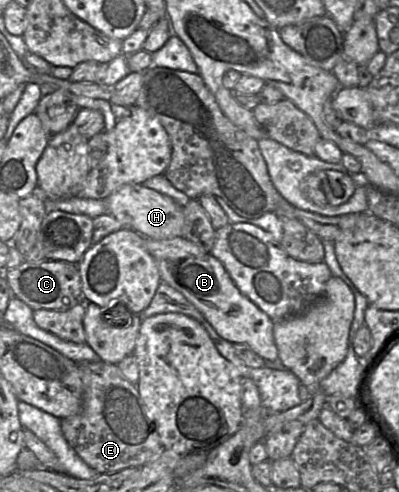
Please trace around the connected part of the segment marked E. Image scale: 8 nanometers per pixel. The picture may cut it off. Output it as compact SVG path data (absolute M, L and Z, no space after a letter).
M102 360L78 363L82 380L82 405L78 413L61 419L62 433L79 457L99 474L141 467L162 450L159 434L146 413L135 384L129 382L116 364Z

